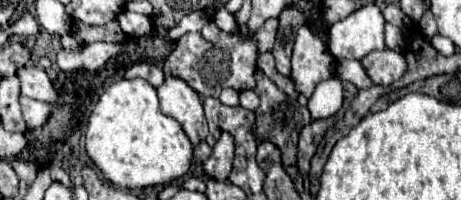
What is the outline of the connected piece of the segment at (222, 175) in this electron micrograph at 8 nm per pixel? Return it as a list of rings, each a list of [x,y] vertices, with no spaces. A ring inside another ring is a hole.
[[[222,132],[220,140],[214,146],[212,156],[204,162],[204,172],[224,182],[228,180],[228,174],[232,172],[232,160],[234,160],[234,140],[228,132]]]

